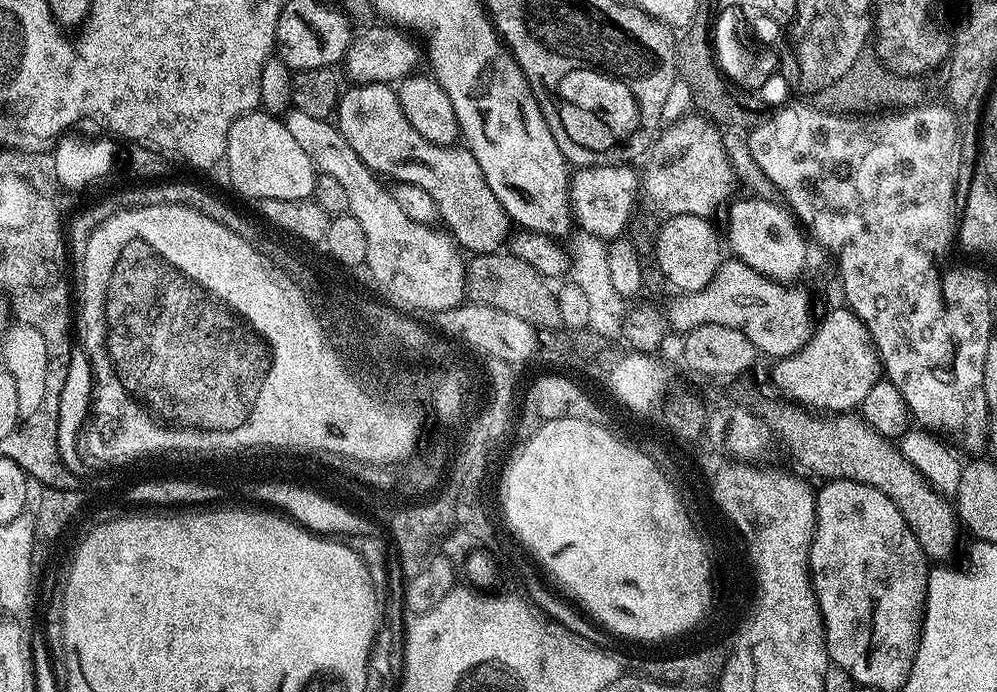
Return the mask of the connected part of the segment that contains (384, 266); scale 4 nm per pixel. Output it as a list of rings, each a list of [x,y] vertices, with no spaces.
[[[292,110],[283,117],[286,130],[306,150],[319,175],[330,175],[346,190],[348,212],[358,218],[366,234],[368,259],[380,284],[390,294],[388,300],[413,313],[445,312],[465,303],[465,265],[461,249],[447,231],[431,224],[414,222],[394,202],[391,191],[383,188],[381,177],[371,172],[354,154],[354,146],[346,142],[339,127],[331,119],[310,118],[310,114]]]

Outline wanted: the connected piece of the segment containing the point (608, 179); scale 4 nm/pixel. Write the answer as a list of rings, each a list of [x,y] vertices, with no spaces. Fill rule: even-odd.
[[[594,164],[577,167],[571,173],[570,203],[580,230],[611,242],[627,229],[628,221],[634,213],[632,203],[636,200],[636,192],[638,196],[638,176],[630,169],[615,164]]]

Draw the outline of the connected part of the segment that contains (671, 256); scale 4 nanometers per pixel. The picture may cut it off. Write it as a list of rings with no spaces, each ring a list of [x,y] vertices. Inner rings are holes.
[[[669,216],[659,225],[656,233],[656,249],[654,253],[655,263],[660,269],[661,277],[670,278],[674,286],[681,293],[697,292],[702,290],[714,278],[714,274],[720,269],[722,255],[720,256],[720,244],[722,248],[722,236],[716,233],[716,228],[702,216]]]

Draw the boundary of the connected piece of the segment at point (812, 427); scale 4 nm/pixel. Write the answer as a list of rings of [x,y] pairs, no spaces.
[[[794,402],[783,403],[766,416],[783,451],[785,448],[800,467],[821,479],[853,480],[882,490],[906,518],[929,561],[947,561],[944,559],[955,550],[962,533],[953,501],[939,492],[889,437],[878,434],[860,414],[819,414]]]

